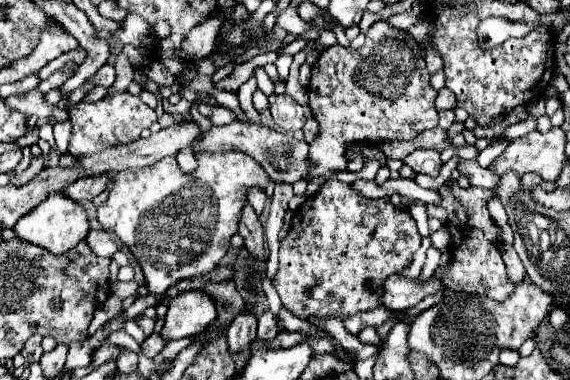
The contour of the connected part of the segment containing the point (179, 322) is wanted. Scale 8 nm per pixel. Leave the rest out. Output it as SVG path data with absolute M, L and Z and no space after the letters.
M191 290L181 292L169 302L161 336L165 340L177 340L205 332L205 328L217 318L215 304L209 294Z

